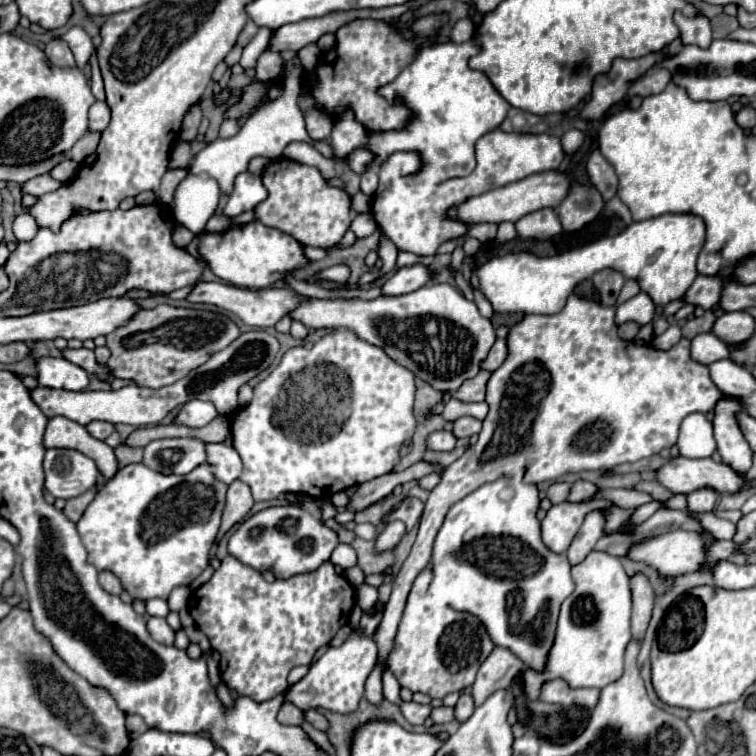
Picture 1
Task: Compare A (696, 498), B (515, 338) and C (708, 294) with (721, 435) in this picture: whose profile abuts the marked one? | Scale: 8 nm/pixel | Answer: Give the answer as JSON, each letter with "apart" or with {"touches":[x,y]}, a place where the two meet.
{"A":"apart","B":{"touches":[716,402]},"C":"apart"}

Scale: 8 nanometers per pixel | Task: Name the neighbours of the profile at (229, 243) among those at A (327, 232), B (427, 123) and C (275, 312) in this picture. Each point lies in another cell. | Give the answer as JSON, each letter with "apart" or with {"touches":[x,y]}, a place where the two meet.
{"A":{"touches":[279,230]},"B":"apart","C":{"touches":[247,288]}}

